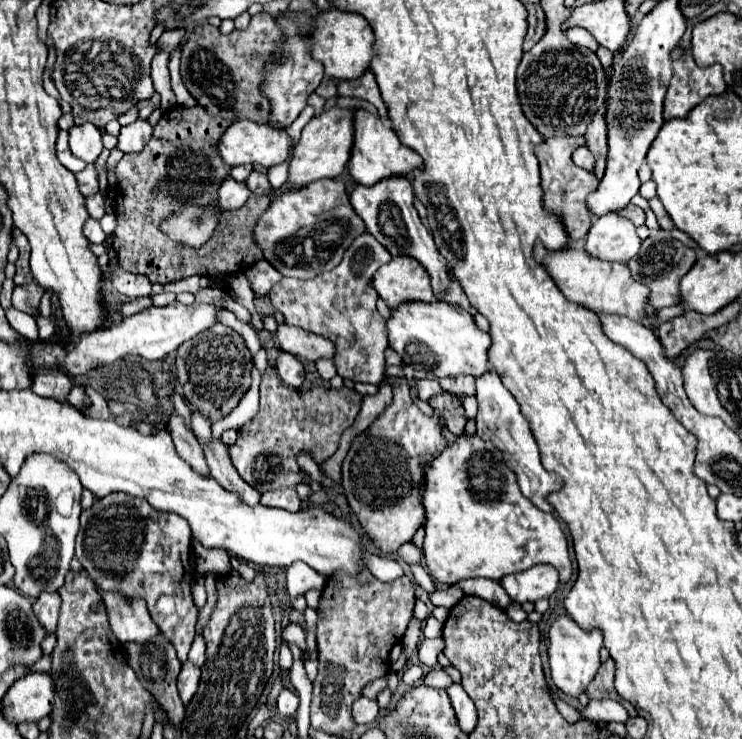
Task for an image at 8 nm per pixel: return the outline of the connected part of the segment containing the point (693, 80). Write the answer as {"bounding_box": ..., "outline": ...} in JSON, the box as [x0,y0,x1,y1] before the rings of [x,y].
{"bounding_box":[664,49,726,119],"outline":[[[678,49],[674,57],[674,77],[664,99],[664,119],[686,117],[686,113],[708,95],[718,95],[726,89],[722,65],[696,65],[690,49]]]}

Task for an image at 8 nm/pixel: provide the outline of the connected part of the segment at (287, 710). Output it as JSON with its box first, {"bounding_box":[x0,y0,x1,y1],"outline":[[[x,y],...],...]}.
{"bounding_box":[276,693,298,717],"outline":[[[280,693],[278,699],[276,699],[276,707],[278,707],[278,713],[282,717],[290,715],[296,711],[296,705],[298,705],[298,697],[294,697],[294,693]]]}

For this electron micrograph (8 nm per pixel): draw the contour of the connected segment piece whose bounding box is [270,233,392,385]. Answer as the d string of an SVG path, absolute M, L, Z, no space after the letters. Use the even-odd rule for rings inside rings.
M362 233L346 249L344 259L338 267L322 273L310 281L286 279L282 277L272 289L270 299L278 311L284 315L286 325L302 327L316 335L322 335L336 345L336 369L338 375L362 383L380 383L384 379L384 349L388 347L388 333L384 319L376 311L378 293L372 285L374 273L380 265L392 259L370 233ZM342 299L344 307L336 307L334 301Z

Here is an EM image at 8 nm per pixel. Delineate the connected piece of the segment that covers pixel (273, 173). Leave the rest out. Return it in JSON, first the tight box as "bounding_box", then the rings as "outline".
{"bounding_box":[266,161,288,189],"outline":[[[288,161],[282,163],[282,165],[278,165],[278,167],[274,167],[274,169],[268,169],[266,175],[268,175],[270,185],[272,185],[274,189],[280,189],[280,187],[286,183],[286,175],[288,175]]]}

